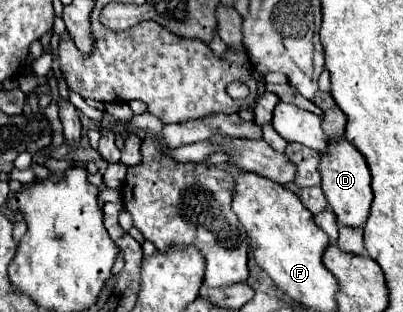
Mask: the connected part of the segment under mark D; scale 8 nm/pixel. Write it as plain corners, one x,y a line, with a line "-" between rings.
346,137
328,139
326,151
320,153
318,171
322,177
320,187
328,199
328,207
336,213
338,221
350,227
362,227
368,219
374,195
370,189
370,169
360,151
354,149
354,145

